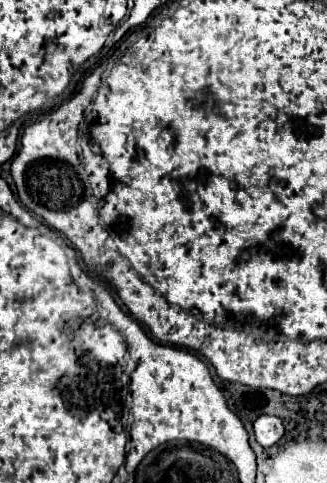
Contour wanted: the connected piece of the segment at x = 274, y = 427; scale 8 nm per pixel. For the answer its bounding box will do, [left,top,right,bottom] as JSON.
[253,414,285,448]

